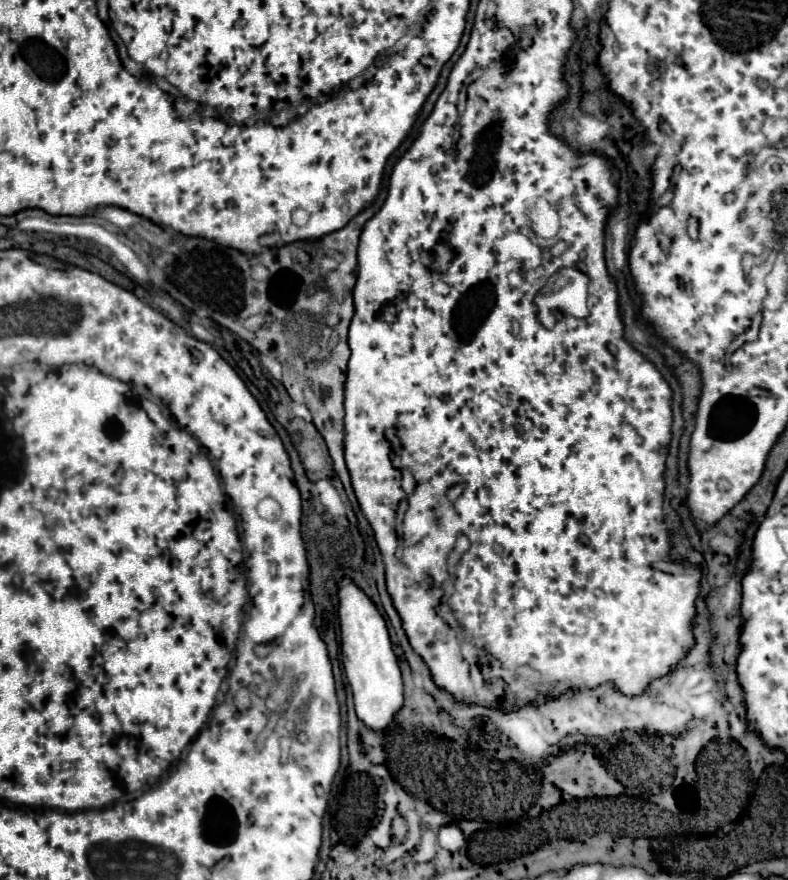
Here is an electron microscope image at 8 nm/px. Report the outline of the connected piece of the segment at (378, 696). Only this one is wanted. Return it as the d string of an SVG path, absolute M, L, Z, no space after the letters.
M349 578L339 580L339 622L341 622L341 658L347 680L353 690L357 716L373 730L383 730L403 706L403 682L397 658L391 648L385 618L371 598Z

